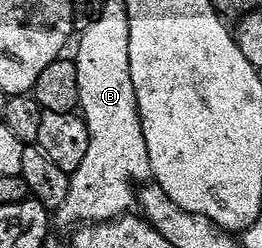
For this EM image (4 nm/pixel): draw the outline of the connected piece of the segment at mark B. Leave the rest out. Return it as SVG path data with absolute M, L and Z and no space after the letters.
M79 34L77 46L73 53L79 89L77 110L89 132L89 148L85 148L85 160L69 175L69 192L53 214L54 221L56 218L70 228L126 215L137 202L135 178L143 180L151 173L129 76L129 38L85 38Z

